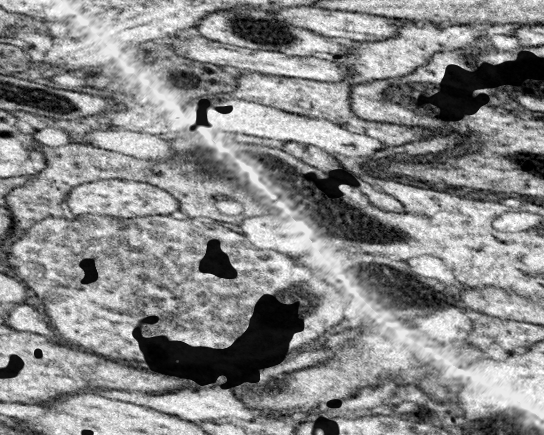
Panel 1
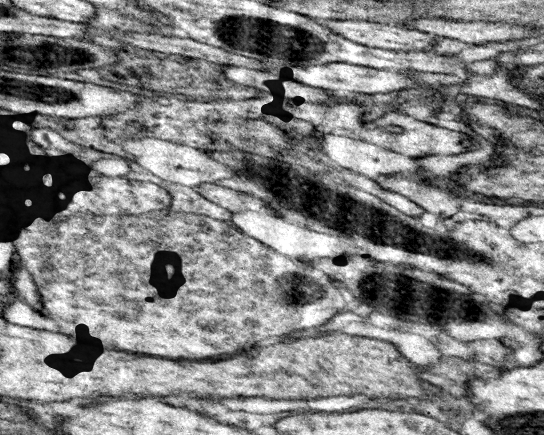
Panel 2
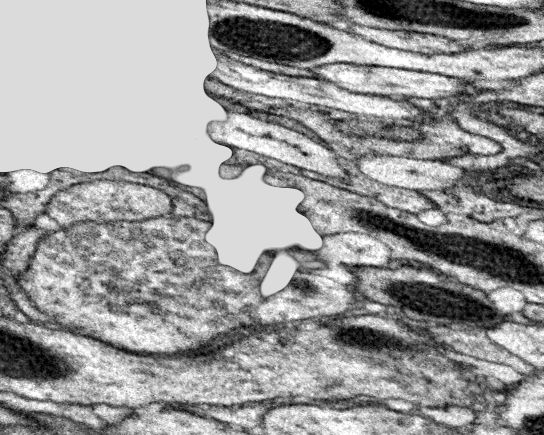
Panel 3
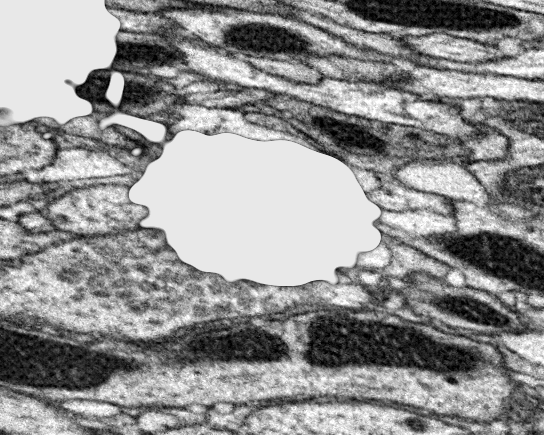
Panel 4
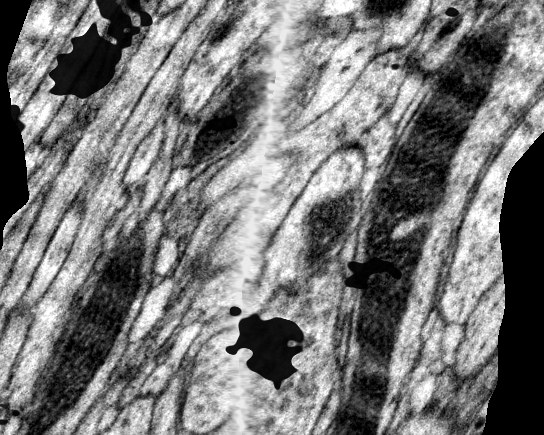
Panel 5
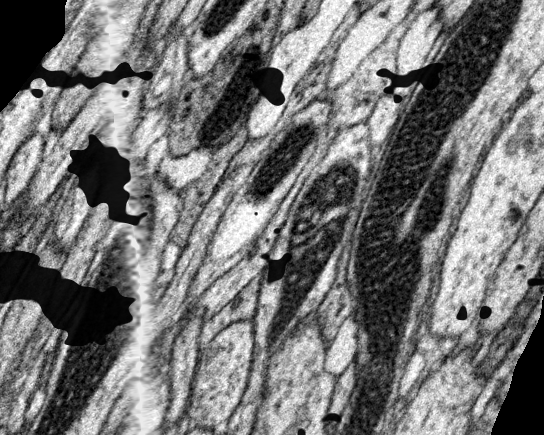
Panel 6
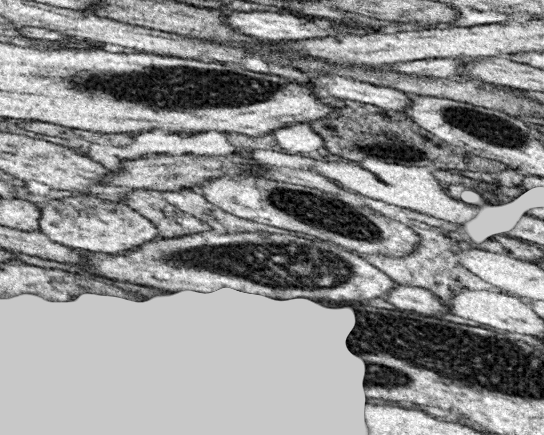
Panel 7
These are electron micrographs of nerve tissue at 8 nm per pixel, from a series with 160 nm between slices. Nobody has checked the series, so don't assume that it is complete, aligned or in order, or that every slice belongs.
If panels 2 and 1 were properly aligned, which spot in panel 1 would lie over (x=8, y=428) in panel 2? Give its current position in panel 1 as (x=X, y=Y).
(x=15, y=434)

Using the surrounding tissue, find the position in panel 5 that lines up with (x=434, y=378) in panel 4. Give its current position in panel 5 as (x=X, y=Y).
(x=479, y=114)

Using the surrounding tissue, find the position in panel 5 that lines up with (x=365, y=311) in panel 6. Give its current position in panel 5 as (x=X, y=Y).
(x=362, y=315)

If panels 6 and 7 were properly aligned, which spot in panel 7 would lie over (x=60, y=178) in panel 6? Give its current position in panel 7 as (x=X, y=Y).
(x=251, y=1)

